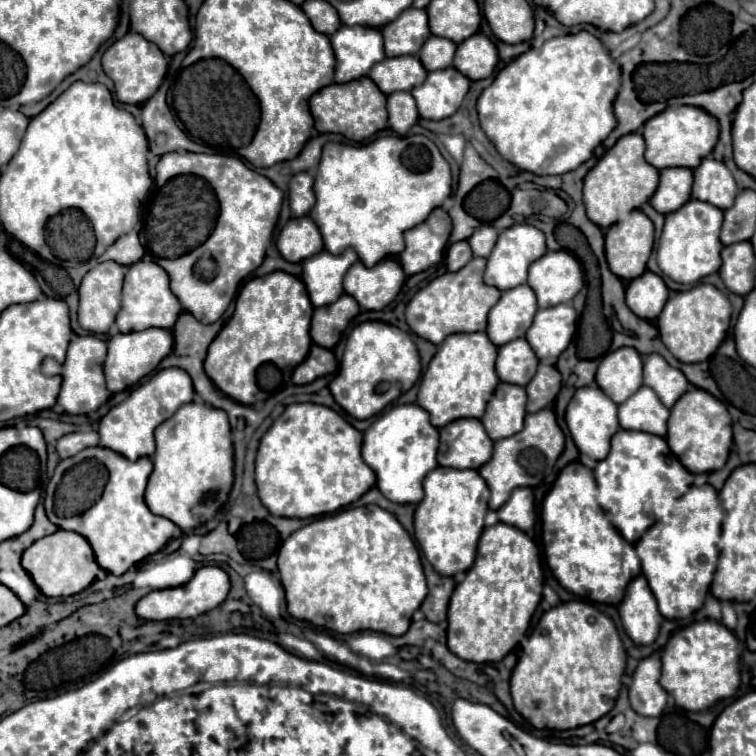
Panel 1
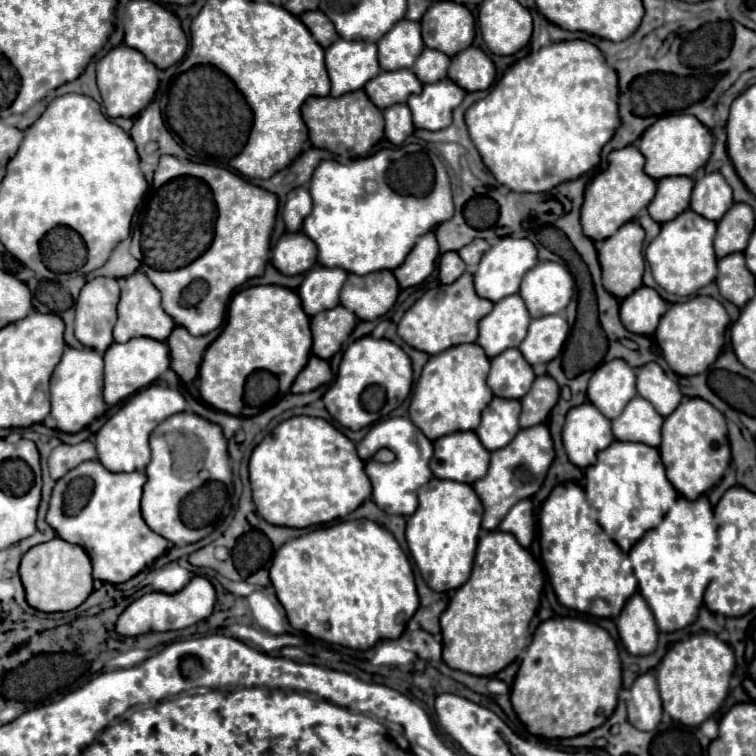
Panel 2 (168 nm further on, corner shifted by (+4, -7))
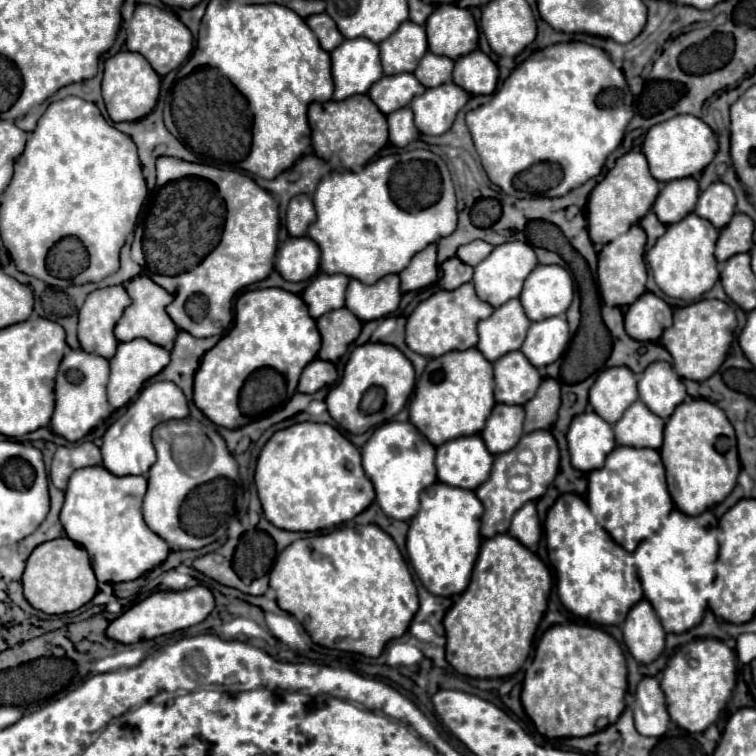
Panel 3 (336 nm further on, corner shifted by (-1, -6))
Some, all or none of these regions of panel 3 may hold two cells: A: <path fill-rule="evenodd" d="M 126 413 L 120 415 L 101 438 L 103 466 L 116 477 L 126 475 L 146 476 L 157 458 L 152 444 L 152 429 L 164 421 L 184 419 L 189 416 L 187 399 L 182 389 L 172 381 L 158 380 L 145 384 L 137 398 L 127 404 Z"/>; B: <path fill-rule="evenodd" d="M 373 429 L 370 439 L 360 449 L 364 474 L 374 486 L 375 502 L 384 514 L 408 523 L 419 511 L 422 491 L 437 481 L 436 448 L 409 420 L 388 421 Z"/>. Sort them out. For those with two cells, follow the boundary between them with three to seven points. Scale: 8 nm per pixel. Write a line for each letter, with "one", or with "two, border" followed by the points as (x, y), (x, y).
A: one
B: one

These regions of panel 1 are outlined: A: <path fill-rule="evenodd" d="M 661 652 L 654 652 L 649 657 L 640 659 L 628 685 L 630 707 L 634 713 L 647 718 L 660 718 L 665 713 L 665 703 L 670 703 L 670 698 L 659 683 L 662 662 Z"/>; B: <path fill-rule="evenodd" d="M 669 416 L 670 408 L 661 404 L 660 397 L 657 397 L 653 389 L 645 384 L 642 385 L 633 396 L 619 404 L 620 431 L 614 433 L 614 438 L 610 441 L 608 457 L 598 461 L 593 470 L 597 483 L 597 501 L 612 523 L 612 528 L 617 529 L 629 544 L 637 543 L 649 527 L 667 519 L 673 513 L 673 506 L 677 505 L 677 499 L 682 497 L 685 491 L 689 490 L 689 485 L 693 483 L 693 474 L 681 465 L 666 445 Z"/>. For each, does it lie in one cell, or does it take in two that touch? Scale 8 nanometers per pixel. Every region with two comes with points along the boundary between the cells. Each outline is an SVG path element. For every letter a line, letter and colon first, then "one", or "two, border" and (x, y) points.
A: one
B: two, border (620, 428), (642, 430), (658, 434), (664, 438)

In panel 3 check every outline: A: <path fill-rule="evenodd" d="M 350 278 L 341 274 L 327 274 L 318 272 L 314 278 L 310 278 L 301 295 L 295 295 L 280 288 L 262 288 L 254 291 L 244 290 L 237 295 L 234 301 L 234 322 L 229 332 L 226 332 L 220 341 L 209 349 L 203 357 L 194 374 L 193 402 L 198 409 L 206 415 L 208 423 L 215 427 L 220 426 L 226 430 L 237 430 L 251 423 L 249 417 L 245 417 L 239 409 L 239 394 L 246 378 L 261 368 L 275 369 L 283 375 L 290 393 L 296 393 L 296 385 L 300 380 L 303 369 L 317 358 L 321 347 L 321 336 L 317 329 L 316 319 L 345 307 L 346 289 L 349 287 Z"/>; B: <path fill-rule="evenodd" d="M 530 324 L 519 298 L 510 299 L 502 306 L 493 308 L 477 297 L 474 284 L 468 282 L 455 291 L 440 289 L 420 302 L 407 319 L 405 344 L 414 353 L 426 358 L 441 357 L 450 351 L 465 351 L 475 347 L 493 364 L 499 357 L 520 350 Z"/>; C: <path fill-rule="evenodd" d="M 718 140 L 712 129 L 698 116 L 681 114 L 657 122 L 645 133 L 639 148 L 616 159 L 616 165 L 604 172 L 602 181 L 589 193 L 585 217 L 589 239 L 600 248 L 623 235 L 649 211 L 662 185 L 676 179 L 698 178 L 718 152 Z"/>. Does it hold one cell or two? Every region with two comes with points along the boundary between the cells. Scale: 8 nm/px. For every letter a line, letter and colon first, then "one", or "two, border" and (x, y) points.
A: two, border (301, 295), (306, 310), (315, 319)
B: two, border (494, 308), (488, 316), (476, 325), (478, 339), (475, 346)
C: two, border (639, 147), (646, 159), (649, 172), (661, 185)

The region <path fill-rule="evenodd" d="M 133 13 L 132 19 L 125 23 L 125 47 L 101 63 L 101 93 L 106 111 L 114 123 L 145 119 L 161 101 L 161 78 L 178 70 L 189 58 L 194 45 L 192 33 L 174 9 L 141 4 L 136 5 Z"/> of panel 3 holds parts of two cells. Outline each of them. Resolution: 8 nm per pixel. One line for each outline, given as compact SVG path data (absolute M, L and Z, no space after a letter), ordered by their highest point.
M149 4L136 5L134 15L125 23L125 48L142 55L160 78L170 71L178 70L189 58L194 45L192 33L188 27L177 17L174 9L163 9Z
M124 47L119 53L102 62L101 70L101 93L112 122L136 122L145 119L160 103L161 78L142 55Z

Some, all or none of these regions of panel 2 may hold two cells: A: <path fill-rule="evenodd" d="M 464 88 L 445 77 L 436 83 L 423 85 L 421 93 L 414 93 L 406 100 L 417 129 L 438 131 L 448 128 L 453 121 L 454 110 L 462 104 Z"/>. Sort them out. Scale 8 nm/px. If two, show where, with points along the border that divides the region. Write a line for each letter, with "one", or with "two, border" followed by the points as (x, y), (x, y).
A: one

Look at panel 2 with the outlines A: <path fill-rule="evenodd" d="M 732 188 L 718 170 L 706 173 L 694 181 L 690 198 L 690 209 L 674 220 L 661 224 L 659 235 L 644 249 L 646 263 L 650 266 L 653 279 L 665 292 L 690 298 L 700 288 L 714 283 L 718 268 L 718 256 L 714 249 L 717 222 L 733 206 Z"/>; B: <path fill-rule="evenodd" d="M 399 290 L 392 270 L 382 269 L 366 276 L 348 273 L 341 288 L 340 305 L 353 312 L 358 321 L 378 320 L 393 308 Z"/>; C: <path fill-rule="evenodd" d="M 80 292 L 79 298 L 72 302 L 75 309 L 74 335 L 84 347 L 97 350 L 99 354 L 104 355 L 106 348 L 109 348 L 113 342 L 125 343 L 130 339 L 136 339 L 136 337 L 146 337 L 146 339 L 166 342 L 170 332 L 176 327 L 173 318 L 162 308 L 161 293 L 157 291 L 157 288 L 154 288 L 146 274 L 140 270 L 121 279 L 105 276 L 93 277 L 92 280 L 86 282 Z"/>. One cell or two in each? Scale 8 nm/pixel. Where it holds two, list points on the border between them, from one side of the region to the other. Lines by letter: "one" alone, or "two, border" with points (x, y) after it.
A: two, border (690, 209), (703, 216), (716, 222)
B: one
C: two, border (118, 279), (117, 319), (111, 331), (114, 341)

